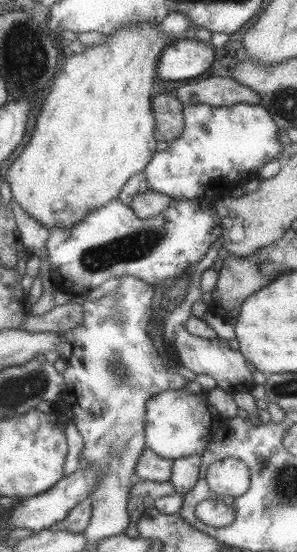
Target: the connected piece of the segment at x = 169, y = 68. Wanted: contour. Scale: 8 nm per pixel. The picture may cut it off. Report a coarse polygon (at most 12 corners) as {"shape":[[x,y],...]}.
{"shape":[[181,39],[159,56],[156,78],[187,80],[215,60],[208,42]]}

